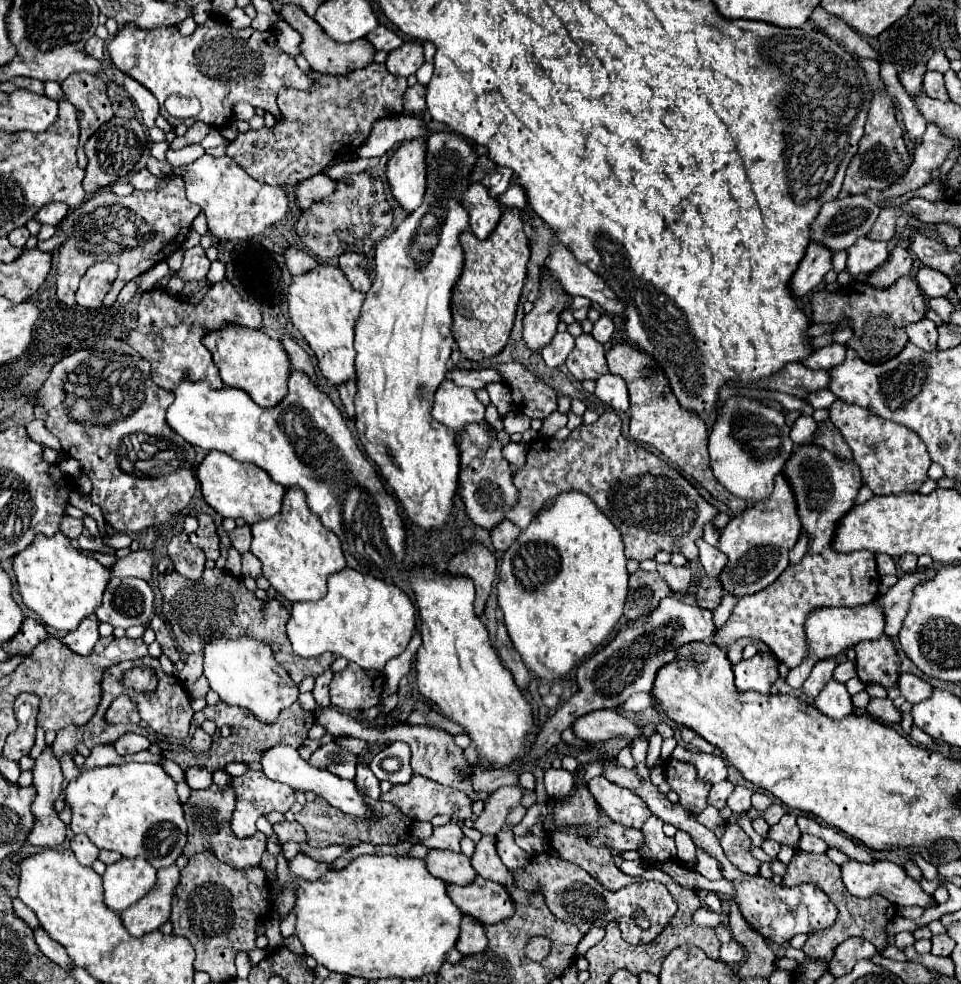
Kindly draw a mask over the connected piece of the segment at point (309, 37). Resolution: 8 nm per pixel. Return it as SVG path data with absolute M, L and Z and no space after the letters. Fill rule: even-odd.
M281 5L277 9L277 13L279 13L279 17L283 17L283 21L287 21L303 37L299 49L301 49L301 55L307 59L307 63L311 65L313 71L331 73L331 75L345 75L345 73L349 73L353 69L369 65L373 61L375 49L367 39L357 39L353 43L337 43L321 27L317 27L317 23L309 15L305 15L305 11L301 11L301 7Z

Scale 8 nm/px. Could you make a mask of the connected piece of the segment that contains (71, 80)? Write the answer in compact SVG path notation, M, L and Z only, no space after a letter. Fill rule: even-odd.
M85 71L73 73L61 83L61 89L65 93L63 99L73 103L73 107L81 113L79 117L81 137L79 137L77 157L79 157L79 167L85 169L87 157L83 155L83 145L105 121L113 117L111 101L105 91L105 81L99 73L97 75L89 75Z

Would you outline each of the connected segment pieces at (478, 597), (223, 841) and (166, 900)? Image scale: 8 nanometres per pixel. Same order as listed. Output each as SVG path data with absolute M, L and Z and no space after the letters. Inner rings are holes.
M479 543L471 545L467 551L453 555L453 559L449 561L449 573L467 575L473 579L473 583L475 583L475 613L477 615L481 615L485 609L485 601L491 591L495 569L497 569L495 555Z
M211 785L209 789L203 791L191 791L187 803L183 803L183 813L185 813L185 821L187 821L187 845L183 849L183 853L187 857L201 853L209 849L215 853L215 857L235 869L243 869L243 867L257 867L261 863L261 855L265 851L265 835L263 841L257 837L249 837L249 839L237 839L233 837L231 831L231 813L235 811L235 793L231 791L231 787L217 787Z
M169 865L169 867L159 869L157 875L159 875L157 887L149 895L145 895L145 899L137 901L133 907L129 907L121 913L123 927L133 937L151 933L169 919L171 897L179 883L179 869L177 869L177 865Z

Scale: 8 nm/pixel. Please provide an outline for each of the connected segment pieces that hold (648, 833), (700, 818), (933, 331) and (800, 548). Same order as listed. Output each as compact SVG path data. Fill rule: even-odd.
M649 817L641 833L645 835L645 847L639 847L639 853L645 861L653 863L665 863L667 859L675 857L675 841L663 833L663 823L657 817Z
M708 805L707 808L697 816L697 821L712 831L715 831L717 837L721 837L725 831L725 823L722 821L719 811L713 806Z
M927 317L917 321L917 323L911 323L907 327L907 337L913 345L921 347L923 351L933 351L935 349L935 343L937 343L937 327L933 321L929 321Z
M804 530L796 542L795 546L789 552L789 563L795 565L803 558L803 555L807 552L808 538Z

